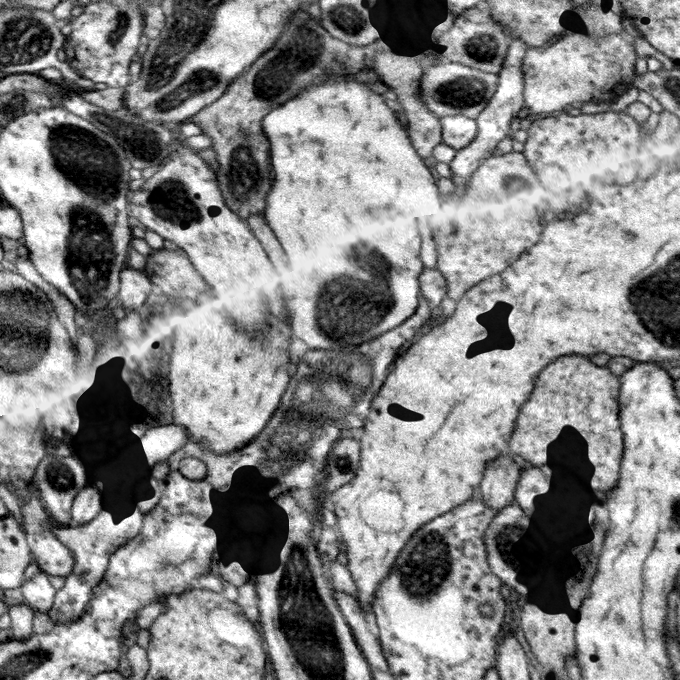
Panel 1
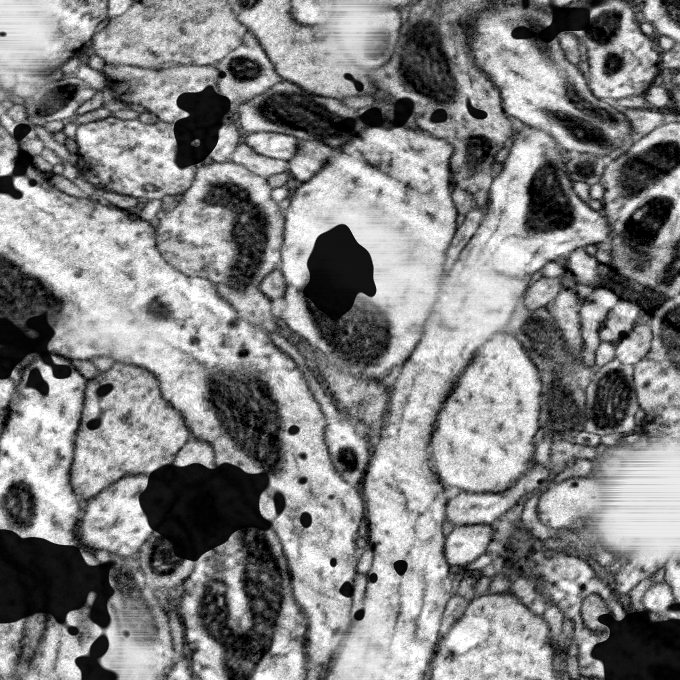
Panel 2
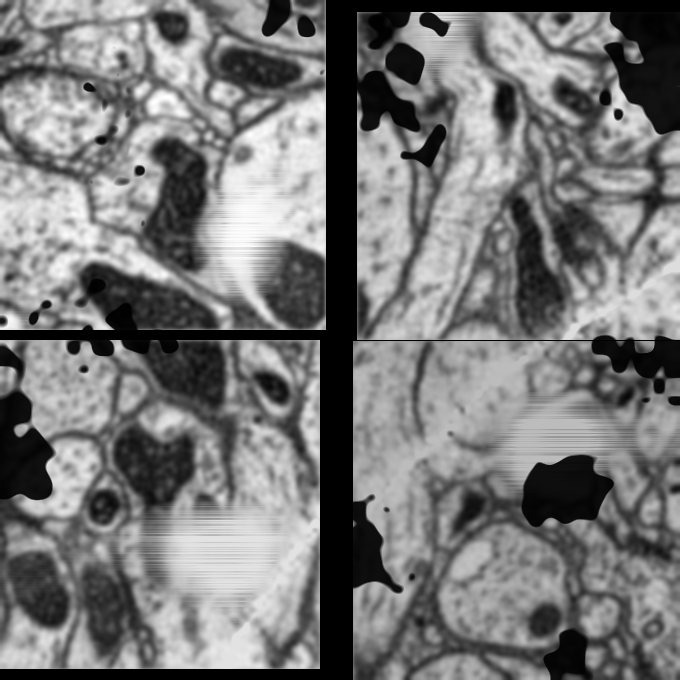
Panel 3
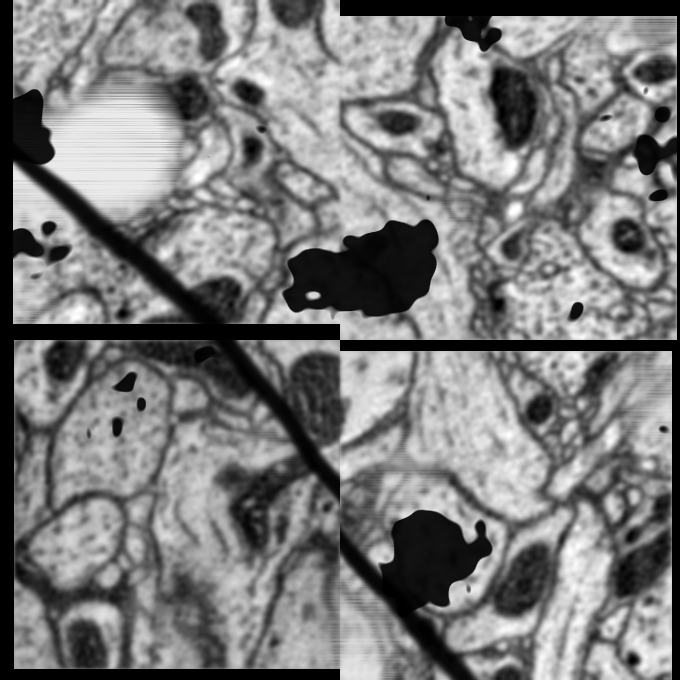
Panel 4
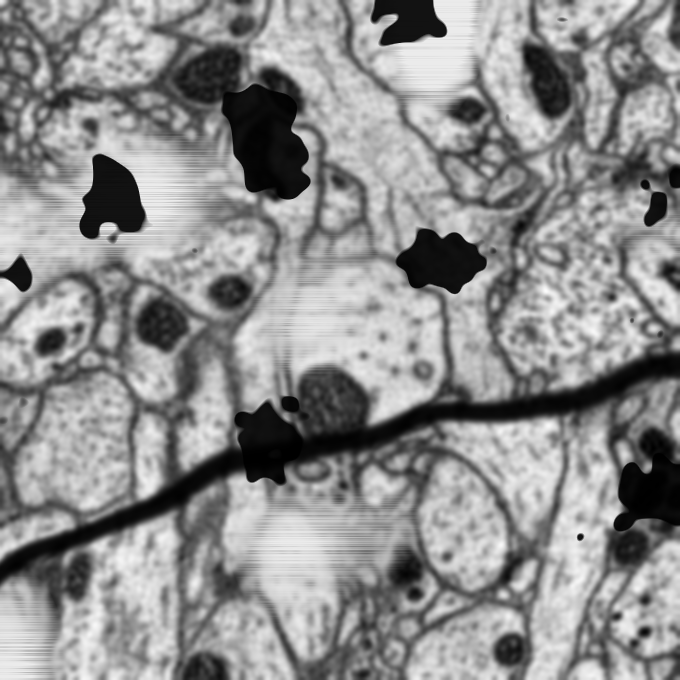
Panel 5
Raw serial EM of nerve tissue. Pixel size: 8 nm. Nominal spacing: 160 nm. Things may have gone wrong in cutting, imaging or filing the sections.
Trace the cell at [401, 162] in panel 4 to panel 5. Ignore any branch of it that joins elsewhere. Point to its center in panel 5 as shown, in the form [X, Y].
[468, 185]

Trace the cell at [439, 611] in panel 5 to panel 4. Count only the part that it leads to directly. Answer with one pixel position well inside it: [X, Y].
[512, 607]

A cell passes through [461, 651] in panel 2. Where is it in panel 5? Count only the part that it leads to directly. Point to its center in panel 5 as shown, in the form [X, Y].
[467, 670]

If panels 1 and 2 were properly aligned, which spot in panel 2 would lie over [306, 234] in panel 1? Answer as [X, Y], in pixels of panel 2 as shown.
[415, 248]

